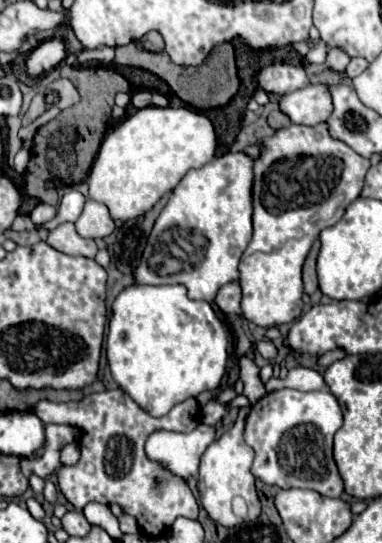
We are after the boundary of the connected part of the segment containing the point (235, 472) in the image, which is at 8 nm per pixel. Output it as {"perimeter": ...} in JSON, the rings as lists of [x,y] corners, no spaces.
{"perimeter":[[[240,409],[240,415],[230,431],[216,439],[200,461],[198,471],[198,493],[206,513],[224,527],[236,527],[242,521],[256,521],[260,517],[260,499],[254,485],[254,475],[250,473],[254,451],[244,443],[244,419],[248,409]]]}

